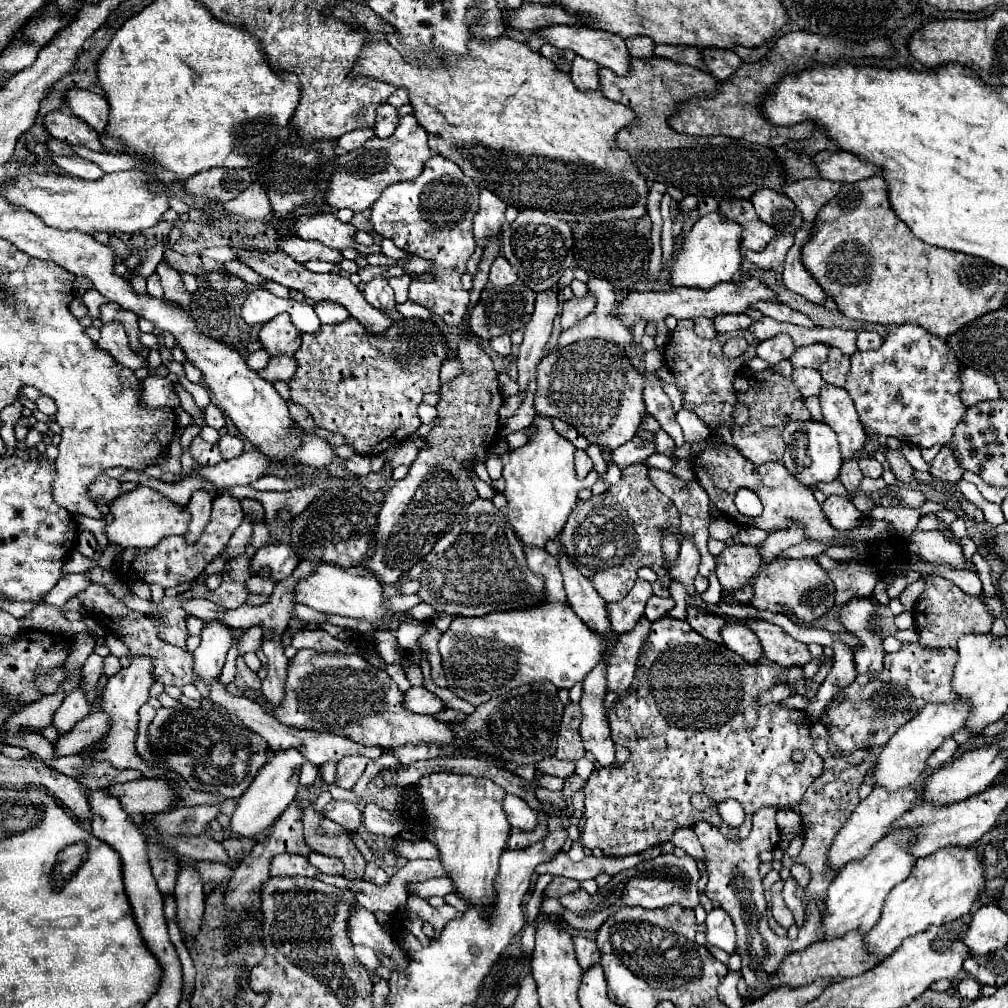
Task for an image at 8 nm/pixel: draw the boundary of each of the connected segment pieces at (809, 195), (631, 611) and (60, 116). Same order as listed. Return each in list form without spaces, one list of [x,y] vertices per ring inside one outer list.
[[[806,178],[784,186],[784,194],[796,204],[806,222],[812,222],[818,210],[840,190],[838,182],[822,180],[822,178]]]
[[[638,578],[628,596],[616,604],[608,604],[608,616],[612,624],[612,634],[618,638],[622,632],[630,632],[638,618],[644,614],[646,600],[652,596],[652,586]]]
[[[60,110],[48,112],[44,116],[44,128],[56,140],[62,140],[68,144],[80,144],[80,146],[86,146],[90,150],[104,152],[104,146],[100,144],[98,132],[92,130],[84,120],[80,120],[72,114],[64,114]]]

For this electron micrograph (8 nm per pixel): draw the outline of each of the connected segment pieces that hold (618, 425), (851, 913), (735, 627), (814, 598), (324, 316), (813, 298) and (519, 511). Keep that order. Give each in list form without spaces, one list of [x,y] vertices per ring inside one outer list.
[[[582,340],[558,348],[538,366],[536,412],[560,418],[576,426],[590,444],[616,448],[634,438],[644,410],[644,376],[632,366],[632,360],[608,340]]]
[[[896,830],[876,842],[876,846],[872,846],[872,850],[860,862],[850,862],[836,874],[836,878],[828,886],[828,896],[824,902],[826,910],[822,914],[822,940],[842,938],[852,930],[866,934],[878,922],[888,892],[896,884],[906,880],[914,870],[916,860],[908,854],[912,842],[914,836],[908,830]]]
[[[726,622],[726,626],[722,628],[722,638],[724,644],[732,652],[740,654],[750,666],[764,658],[764,650],[760,646],[758,636],[744,622]]]
[[[800,558],[800,560],[774,560],[772,564],[764,566],[754,582],[754,598],[752,606],[758,610],[770,610],[770,612],[784,612],[784,606],[788,606],[800,620],[814,622],[820,616],[824,616],[834,606],[834,584],[820,568],[820,564],[812,558]]]
[[[328,300],[316,302],[314,310],[316,310],[322,324],[338,324],[338,322],[344,322],[350,316],[344,306],[340,306],[336,302],[328,302]]]
[[[802,226],[800,230],[796,230],[794,238],[796,238],[794,246],[790,248],[790,252],[786,256],[786,264],[784,264],[784,274],[782,274],[784,286],[788,290],[804,296],[806,300],[810,300],[814,304],[824,304],[826,302],[826,292],[818,286],[818,282],[814,282],[810,272],[804,270],[804,266],[800,262],[800,250],[808,242],[810,230],[806,226]]]
[[[536,416],[534,422],[538,430],[530,438],[530,442],[518,450],[514,450],[502,470],[502,478],[506,482],[504,496],[508,500],[508,520],[526,546],[544,548],[546,542],[556,540],[556,536],[566,526],[566,520],[574,506],[578,504],[578,492],[586,486],[580,482],[574,472],[574,446],[566,438],[562,438],[550,424],[550,418]]]

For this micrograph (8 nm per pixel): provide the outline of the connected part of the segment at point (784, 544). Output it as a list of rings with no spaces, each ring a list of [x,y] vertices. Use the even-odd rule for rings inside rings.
[[[790,526],[788,530],[778,530],[778,532],[772,532],[764,544],[760,546],[760,556],[762,558],[774,558],[778,552],[798,544],[806,540],[806,534],[804,534],[804,526]]]

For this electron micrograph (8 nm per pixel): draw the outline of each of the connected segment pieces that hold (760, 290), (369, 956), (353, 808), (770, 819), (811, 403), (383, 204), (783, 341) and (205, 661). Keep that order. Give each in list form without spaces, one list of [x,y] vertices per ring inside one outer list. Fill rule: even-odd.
[[[746,278],[740,282],[722,282],[722,284],[714,286],[712,290],[700,290],[700,288],[670,288],[670,290],[656,290],[656,292],[650,292],[650,290],[636,292],[634,290],[634,292],[628,292],[628,296],[614,306],[612,316],[620,318],[626,328],[634,328],[634,324],[640,320],[658,322],[668,316],[674,316],[676,320],[686,320],[686,318],[696,318],[696,316],[714,318],[724,312],[742,314],[746,308],[750,308],[758,300],[778,302],[776,294],[756,278]]]
[[[354,946],[354,952],[356,952],[358,960],[360,960],[368,970],[376,970],[376,968],[380,966],[378,960],[376,960],[376,954],[374,954],[372,950],[368,950],[368,948],[364,948],[364,946]]]
[[[332,800],[326,808],[324,808],[324,816],[334,820],[336,824],[344,826],[348,832],[358,832],[358,828],[362,826],[362,812],[354,802],[346,802],[346,800]]]
[[[760,808],[758,822],[754,822],[750,836],[744,840],[734,842],[722,836],[716,826],[706,821],[696,822],[693,829],[706,852],[706,868],[710,876],[706,884],[706,896],[716,900],[720,908],[724,908],[732,916],[734,926],[736,926],[736,954],[740,954],[742,958],[742,970],[740,970],[742,978],[746,980],[748,988],[760,990],[766,986],[768,978],[776,972],[784,956],[792,952],[800,952],[820,938],[820,910],[816,902],[808,902],[806,920],[800,926],[800,934],[796,940],[780,938],[768,926],[766,900],[764,900],[762,880],[758,876],[758,864],[760,864],[760,854],[764,850],[774,850],[780,842],[780,832],[776,826],[776,808]]]
[[[810,396],[804,400],[805,406],[810,410],[812,414],[812,420],[818,420],[818,422],[824,422],[822,418],[822,412],[820,412],[820,400],[816,396]]]
[[[434,154],[426,164],[424,164],[424,170],[418,178],[414,180],[406,180],[406,182],[398,182],[398,184],[392,184],[388,186],[382,196],[374,202],[374,206],[370,208],[370,222],[372,222],[372,228],[382,236],[382,238],[390,238],[400,250],[404,252],[410,252],[410,254],[416,254],[424,260],[430,260],[432,262],[432,270],[428,274],[432,274],[432,280],[430,282],[420,282],[420,280],[412,280],[410,284],[410,300],[428,308],[432,314],[440,316],[444,320],[446,326],[460,326],[466,316],[468,316],[468,304],[470,304],[470,294],[462,288],[462,282],[460,282],[460,276],[466,272],[466,262],[470,260],[472,252],[476,250],[476,242],[472,238],[472,218],[478,210],[478,186],[472,178],[464,176],[462,170]]]
[[[776,334],[770,340],[764,340],[758,344],[756,356],[766,360],[770,366],[774,366],[774,364],[790,358],[794,354],[794,350],[796,350],[796,346],[788,334]]]
[[[218,620],[208,622],[208,628],[204,628],[202,632],[202,644],[192,652],[194,674],[206,686],[212,686],[212,678],[220,676],[230,644],[232,644],[230,628],[220,624]]]

